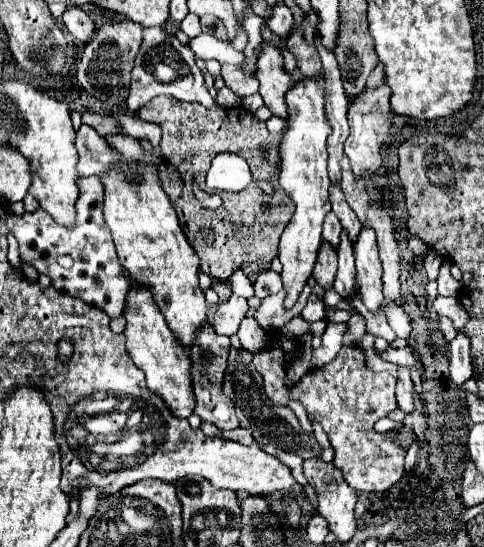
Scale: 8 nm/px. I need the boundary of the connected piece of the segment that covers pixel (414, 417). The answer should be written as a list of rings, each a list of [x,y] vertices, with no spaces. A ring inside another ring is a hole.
[[[413,390],[413,400],[415,400],[415,410],[405,415],[403,424],[410,427],[418,437],[419,441],[423,443],[425,439],[424,431],[427,425],[422,414],[423,404],[421,400],[419,400],[419,394],[417,394],[415,390]],[[413,426],[415,426],[415,428],[413,428]]]

